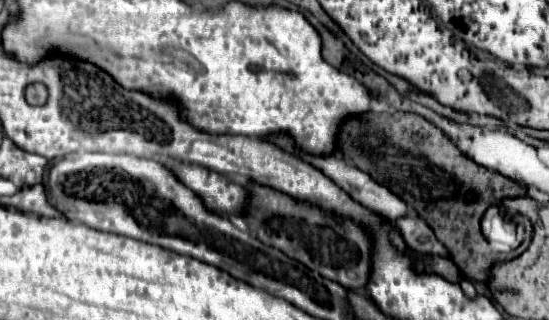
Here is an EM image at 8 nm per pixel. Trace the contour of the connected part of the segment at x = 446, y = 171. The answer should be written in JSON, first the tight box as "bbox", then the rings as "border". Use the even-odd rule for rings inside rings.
{"bbox":[337,110,523,282],"border":[[[371,110],[363,112],[363,114],[351,114],[339,126],[337,150],[343,156],[343,160],[347,160],[351,166],[363,170],[365,174],[369,174],[375,182],[379,182],[381,186],[391,190],[395,196],[399,196],[409,208],[417,210],[417,214],[431,226],[435,236],[449,248],[453,262],[461,268],[461,272],[467,278],[485,282],[493,262],[513,258],[513,256],[505,256],[501,252],[495,254],[491,250],[489,242],[481,234],[479,222],[481,222],[485,210],[493,204],[493,200],[499,202],[505,196],[523,196],[521,184],[517,184],[505,176],[493,174],[487,168],[475,164],[471,158],[465,158],[465,154],[461,154],[459,148],[451,140],[447,140],[445,134],[437,126],[427,122],[423,116],[411,114],[411,112],[391,114],[391,112],[371,112]],[[459,188],[475,190],[479,198],[471,204],[463,204],[463,198],[459,196]]]}

